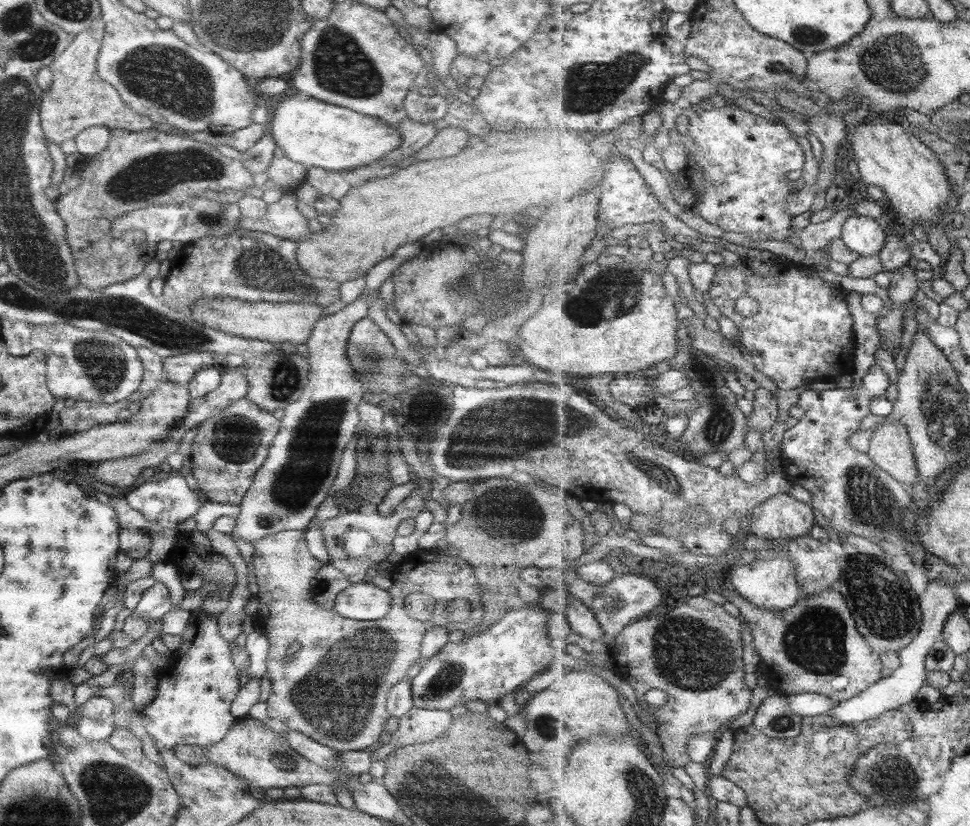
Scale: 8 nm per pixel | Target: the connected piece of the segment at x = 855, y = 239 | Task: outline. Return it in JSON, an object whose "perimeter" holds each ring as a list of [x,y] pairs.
{"perimeter":[[[861,214],[849,216],[842,229],[842,240],[861,257],[879,256],[888,235],[882,221]]]}

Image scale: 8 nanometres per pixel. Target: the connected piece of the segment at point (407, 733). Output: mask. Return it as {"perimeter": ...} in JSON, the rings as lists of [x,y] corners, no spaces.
{"perimeter":[[[411,708],[399,718],[397,728],[390,735],[390,742],[396,748],[423,744],[441,736],[453,722],[454,717],[445,710],[423,710]]]}

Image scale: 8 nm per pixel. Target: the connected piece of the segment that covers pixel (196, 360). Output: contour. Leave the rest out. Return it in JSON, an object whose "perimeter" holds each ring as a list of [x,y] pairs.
{"perimeter":[[[190,352],[163,359],[162,378],[179,386],[187,386],[195,372],[212,367],[212,358],[213,353],[210,352]]]}

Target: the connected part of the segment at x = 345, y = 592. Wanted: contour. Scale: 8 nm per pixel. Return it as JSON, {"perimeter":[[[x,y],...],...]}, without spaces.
{"perimeter":[[[355,582],[337,593],[332,609],[343,618],[353,621],[372,621],[381,618],[390,607],[390,594],[371,582]]]}

